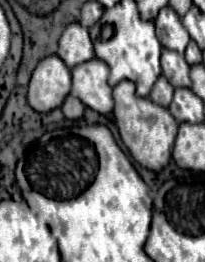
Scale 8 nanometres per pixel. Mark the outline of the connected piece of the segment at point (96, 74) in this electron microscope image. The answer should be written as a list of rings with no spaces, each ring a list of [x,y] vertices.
[[[101,59],[85,61],[71,69],[73,73],[73,85],[71,95],[79,97],[83,105],[99,111],[101,115],[109,115],[113,111],[113,97],[111,87],[107,83],[109,67]]]

